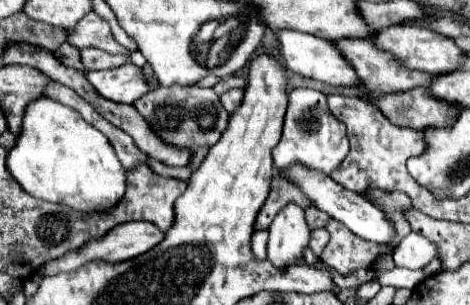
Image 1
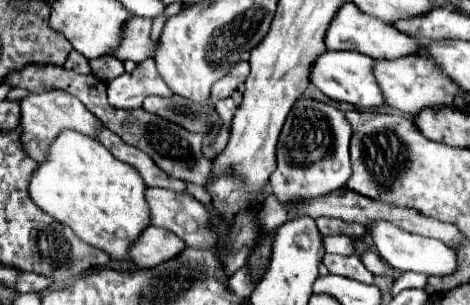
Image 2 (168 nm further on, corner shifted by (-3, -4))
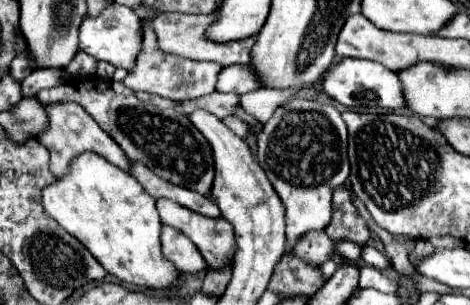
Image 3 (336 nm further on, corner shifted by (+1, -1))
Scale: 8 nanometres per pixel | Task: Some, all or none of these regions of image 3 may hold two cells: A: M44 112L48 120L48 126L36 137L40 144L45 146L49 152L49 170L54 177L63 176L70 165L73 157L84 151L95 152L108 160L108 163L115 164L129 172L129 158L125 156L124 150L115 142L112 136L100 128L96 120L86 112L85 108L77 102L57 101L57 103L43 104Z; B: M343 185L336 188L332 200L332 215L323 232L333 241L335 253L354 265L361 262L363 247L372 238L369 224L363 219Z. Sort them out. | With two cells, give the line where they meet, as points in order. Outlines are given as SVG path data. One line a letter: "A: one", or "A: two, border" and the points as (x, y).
A: one
B: two, border (333, 241), (336, 239), (350, 239), (363, 246)

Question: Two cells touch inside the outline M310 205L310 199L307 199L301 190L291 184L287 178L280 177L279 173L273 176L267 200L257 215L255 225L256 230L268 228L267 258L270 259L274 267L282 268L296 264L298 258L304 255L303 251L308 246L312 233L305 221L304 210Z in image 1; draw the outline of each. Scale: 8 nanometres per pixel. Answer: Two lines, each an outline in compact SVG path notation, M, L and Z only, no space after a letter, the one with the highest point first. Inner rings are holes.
M277 173L276 176L273 176L267 200L257 215L256 230L269 228L273 218L281 212L281 208L290 202L297 203L297 206L303 210L311 205L310 199L307 199L298 187Z
M287 203L268 228L267 258L274 267L296 264L308 246L310 234L305 213L297 203Z

